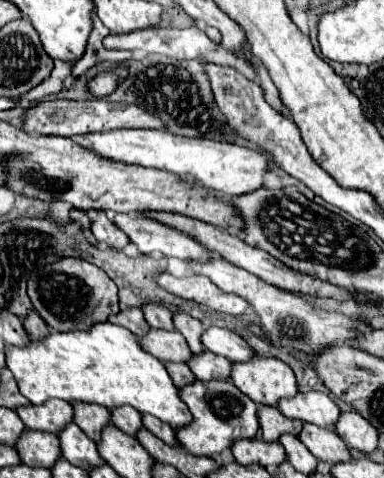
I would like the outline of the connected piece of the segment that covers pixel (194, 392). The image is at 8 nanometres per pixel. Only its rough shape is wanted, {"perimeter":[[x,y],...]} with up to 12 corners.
{"perimeter":[[231,381],[181,389],[191,455],[215,457],[259,431],[257,405]]}

